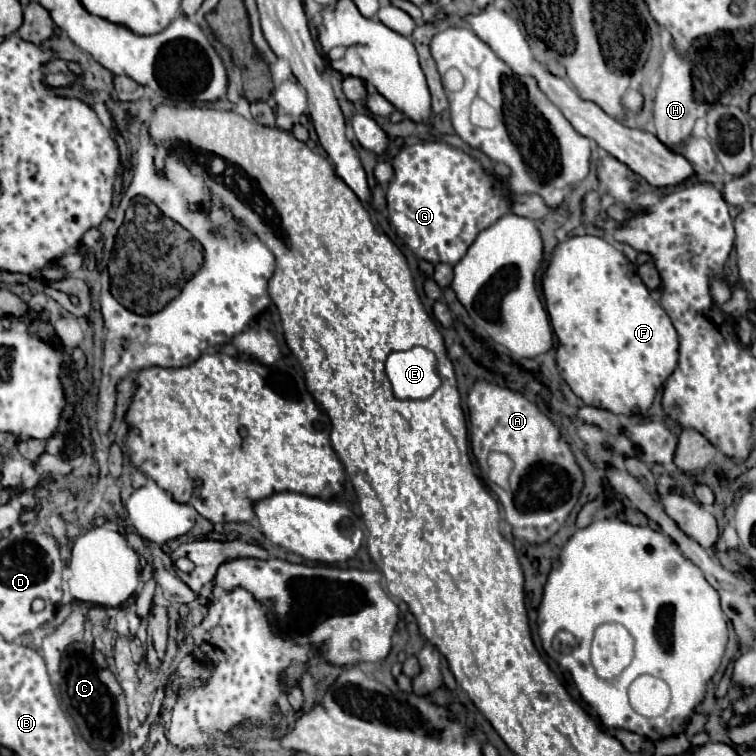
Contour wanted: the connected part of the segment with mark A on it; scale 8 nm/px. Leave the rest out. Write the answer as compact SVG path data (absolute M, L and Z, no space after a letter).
M477 381L469 391L467 407L469 407L469 423L471 423L471 449L473 455L477 457L477 463L483 467L491 451L505 453L515 463L515 469L511 473L511 487L509 487L509 491L513 493L513 507L503 507L505 521L513 527L513 535L517 539L525 539L527 543L537 543L537 545L547 543L549 537L553 537L559 531L559 527L565 523L567 515L571 513L583 489L583 473L569 445L563 441L559 429L551 423L549 417L545 417L523 395L513 393L507 387L493 385L489 381Z

